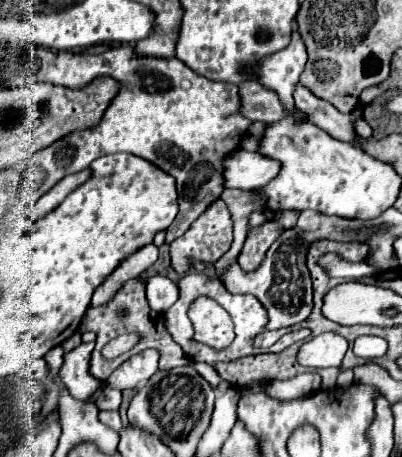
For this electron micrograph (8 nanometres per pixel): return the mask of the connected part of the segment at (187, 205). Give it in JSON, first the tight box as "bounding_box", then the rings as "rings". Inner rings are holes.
{"bounding_box":[25,46,251,240],"rings":[[[133,46],[109,48],[99,55],[49,50],[46,61],[41,60],[35,83],[51,83],[49,80],[53,80],[53,84],[57,86],[67,86],[73,90],[85,88],[95,78],[109,76],[109,64],[105,58],[109,56],[109,52],[109,60],[113,60],[111,76],[115,80],[125,80],[125,86],[107,108],[99,126],[85,132],[73,132],[63,140],[51,144],[49,148],[37,152],[27,162],[29,172],[25,176],[35,178],[33,190],[37,198],[49,192],[53,184],[57,184],[49,194],[37,200],[35,206],[31,206],[31,220],[39,220],[41,216],[53,212],[61,204],[61,200],[65,200],[65,196],[85,184],[89,180],[89,164],[93,160],[105,154],[129,152],[153,162],[175,178],[179,194],[179,214],[167,228],[167,240],[175,240],[189,228],[193,220],[199,218],[199,214],[205,212],[209,204],[219,200],[225,180],[223,160],[225,156],[229,156],[229,152],[235,152],[239,148],[239,142],[251,126],[251,120],[241,116],[239,112],[241,98],[237,86],[207,80],[177,58],[159,60],[135,56]],[[65,54],[69,54],[69,58],[65,58]]]}

